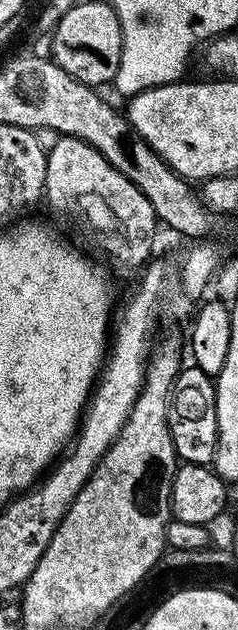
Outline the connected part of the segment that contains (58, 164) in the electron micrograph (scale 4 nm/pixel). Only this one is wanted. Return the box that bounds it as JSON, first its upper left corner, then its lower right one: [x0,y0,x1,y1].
[44,136,158,274]

